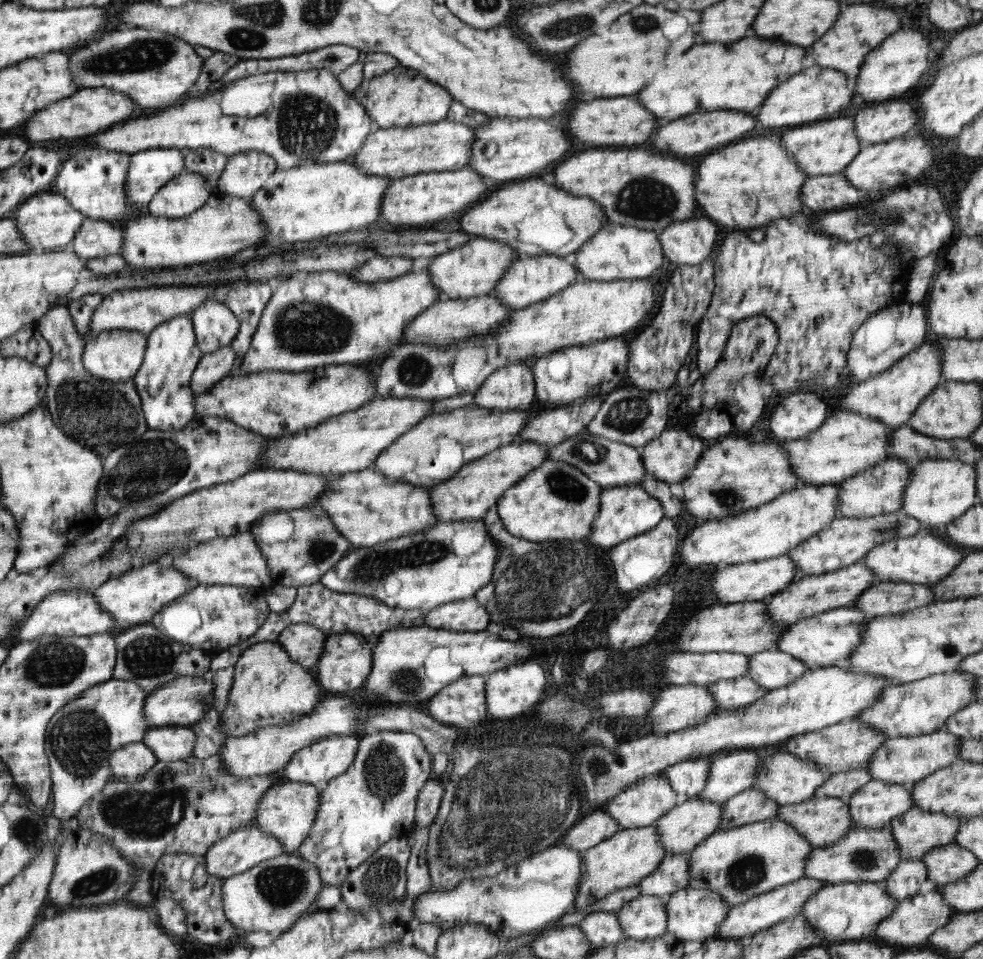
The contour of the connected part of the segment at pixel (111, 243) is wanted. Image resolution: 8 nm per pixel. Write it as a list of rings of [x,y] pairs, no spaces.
[[[85,218],[74,241],[74,253],[82,259],[120,255],[125,234],[119,225]]]

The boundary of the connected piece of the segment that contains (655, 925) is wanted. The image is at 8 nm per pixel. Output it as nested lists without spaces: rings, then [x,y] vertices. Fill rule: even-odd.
[[[637,894],[618,912],[626,938],[647,941],[667,931],[666,901],[658,896]]]

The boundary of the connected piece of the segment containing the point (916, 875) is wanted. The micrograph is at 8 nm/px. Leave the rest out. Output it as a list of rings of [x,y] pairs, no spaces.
[[[912,859],[901,860],[898,866],[883,881],[888,896],[897,902],[915,896],[927,880],[927,868],[924,862]]]

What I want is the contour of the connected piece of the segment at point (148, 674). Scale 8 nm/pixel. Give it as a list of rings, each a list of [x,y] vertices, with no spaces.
[[[150,623],[119,631],[115,637],[118,652],[113,678],[137,682],[147,693],[181,677],[207,676],[212,668],[211,653],[192,645],[180,644]]]

